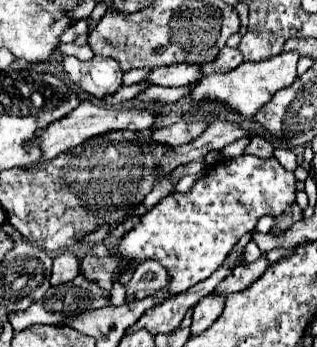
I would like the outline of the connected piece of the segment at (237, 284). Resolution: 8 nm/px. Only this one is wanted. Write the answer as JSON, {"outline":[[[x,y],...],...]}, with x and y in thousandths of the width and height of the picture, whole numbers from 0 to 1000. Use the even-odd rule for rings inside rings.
{"outline":[[[820,741],[801,758],[782,764],[757,764],[751,775],[738,775],[738,787],[726,787],[726,798],[713,798],[713,810],[700,810],[700,821],[688,821],[681,844],[744,844],[744,839],[770,839],[782,833],[814,798],[833,793],[833,781],[852,769],[852,752],[839,741]]]}

